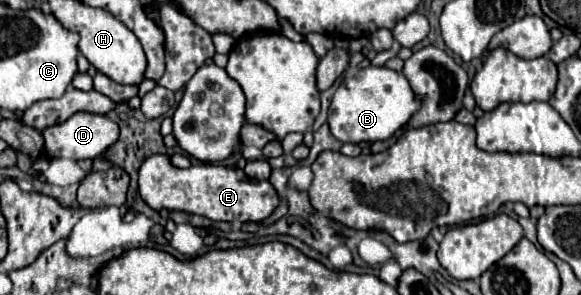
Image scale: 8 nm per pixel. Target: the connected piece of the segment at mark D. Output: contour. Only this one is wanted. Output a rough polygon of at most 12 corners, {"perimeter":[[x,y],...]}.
{"perimeter":[[74,113],[42,131],[44,157],[96,159],[120,137],[106,115]]}

